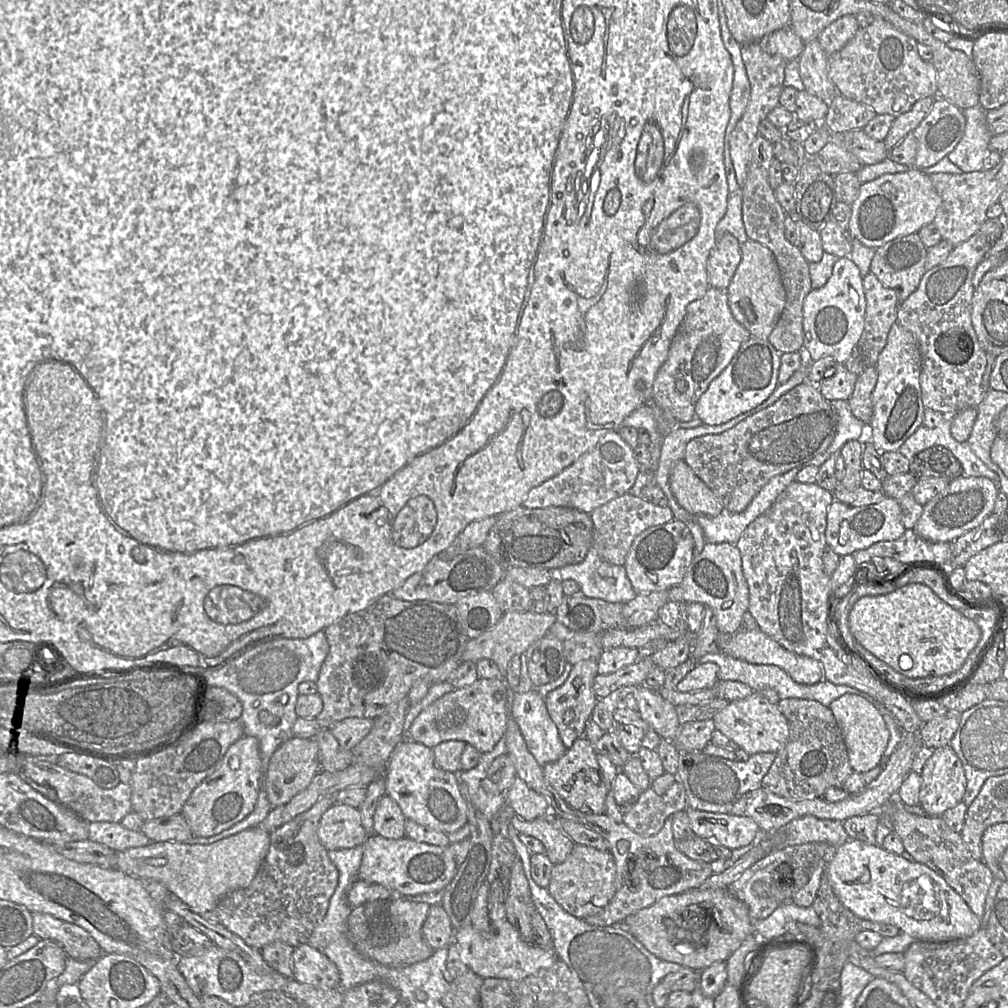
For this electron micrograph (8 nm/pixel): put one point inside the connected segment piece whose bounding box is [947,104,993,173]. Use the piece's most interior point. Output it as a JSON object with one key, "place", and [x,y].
{"place":[969,154]}

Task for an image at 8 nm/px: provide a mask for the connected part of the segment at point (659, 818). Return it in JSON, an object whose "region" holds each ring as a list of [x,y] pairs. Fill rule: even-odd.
{"region":[[[677,779],[668,790],[658,795],[652,787],[642,791],[636,804],[623,814],[623,821],[631,830],[641,835],[642,837],[650,837],[657,834],[663,827],[665,821],[681,810],[687,809],[686,793],[683,785]]]}

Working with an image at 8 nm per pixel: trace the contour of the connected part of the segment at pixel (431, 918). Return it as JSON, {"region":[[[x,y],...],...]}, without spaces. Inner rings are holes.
{"region":[[[440,905],[430,907],[430,911],[422,926],[424,940],[434,949],[447,948],[453,943],[455,929],[450,919]]]}

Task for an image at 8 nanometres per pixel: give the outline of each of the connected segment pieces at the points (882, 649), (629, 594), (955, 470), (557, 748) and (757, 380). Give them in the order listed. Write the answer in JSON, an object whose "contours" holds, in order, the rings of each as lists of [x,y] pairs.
{"contours":[[[[910,583],[884,595],[861,597],[849,612],[848,625],[859,644],[891,669],[909,678],[943,676],[956,672],[982,635],[980,627],[972,619],[948,605],[931,588],[921,583]]],[[[590,547],[582,562],[553,568],[549,572],[552,579],[575,580],[582,593],[590,598],[626,603],[637,595],[627,577],[625,566],[604,561],[594,547]]],[[[941,445],[929,447],[911,460],[909,472],[916,478],[924,476],[940,476],[953,480],[963,475],[959,460],[953,453]]],[[[531,690],[514,694],[511,716],[517,722],[528,750],[541,767],[565,754],[567,749],[539,692]]],[[[750,337],[701,395],[695,406],[696,416],[705,425],[720,425],[764,402],[778,386],[782,354],[768,339]]]]}

